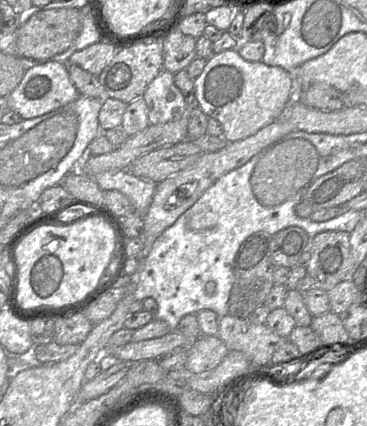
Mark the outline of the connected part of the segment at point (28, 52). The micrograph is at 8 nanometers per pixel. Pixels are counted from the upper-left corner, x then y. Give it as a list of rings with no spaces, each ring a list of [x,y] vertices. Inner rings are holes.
[[[60,8],[42,10],[32,15],[16,31],[16,45],[18,57],[33,60],[47,60],[69,49],[82,30],[81,10],[74,8]]]

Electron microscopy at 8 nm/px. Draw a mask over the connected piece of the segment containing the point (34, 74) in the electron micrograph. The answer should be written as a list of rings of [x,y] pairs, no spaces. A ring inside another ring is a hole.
[[[47,61],[26,70],[23,79],[7,96],[7,100],[9,109],[27,120],[54,111],[75,101],[79,96],[80,93],[69,78],[67,63]]]

